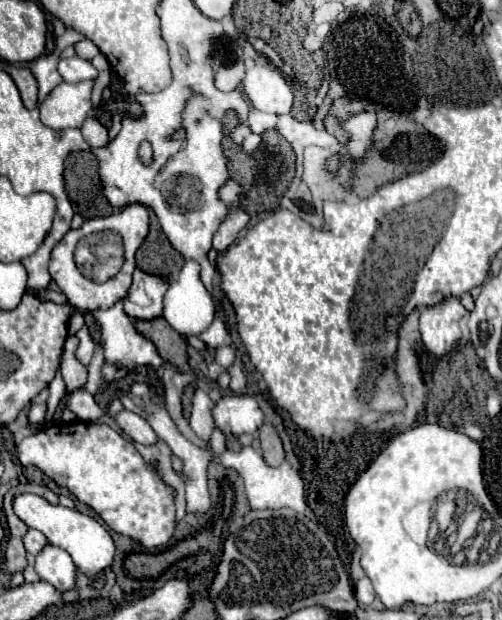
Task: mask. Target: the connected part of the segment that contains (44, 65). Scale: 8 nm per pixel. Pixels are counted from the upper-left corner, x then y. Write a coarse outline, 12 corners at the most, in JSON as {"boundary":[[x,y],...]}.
{"boundary":[[58,53],[42,55],[30,65],[38,81],[39,101],[62,83]]}

